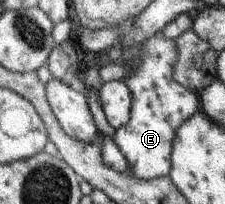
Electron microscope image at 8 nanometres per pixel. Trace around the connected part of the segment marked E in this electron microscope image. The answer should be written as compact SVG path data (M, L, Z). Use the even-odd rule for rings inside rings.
M162 29L137 45L122 47L120 60L127 68L127 75L124 75L121 81L128 87L132 97L131 115L123 127L115 129L111 140L126 157L129 166L126 174L142 180L166 176L169 171L169 154L174 133L179 124L199 109L198 93L193 93L173 79L177 48L174 39L162 35Z

